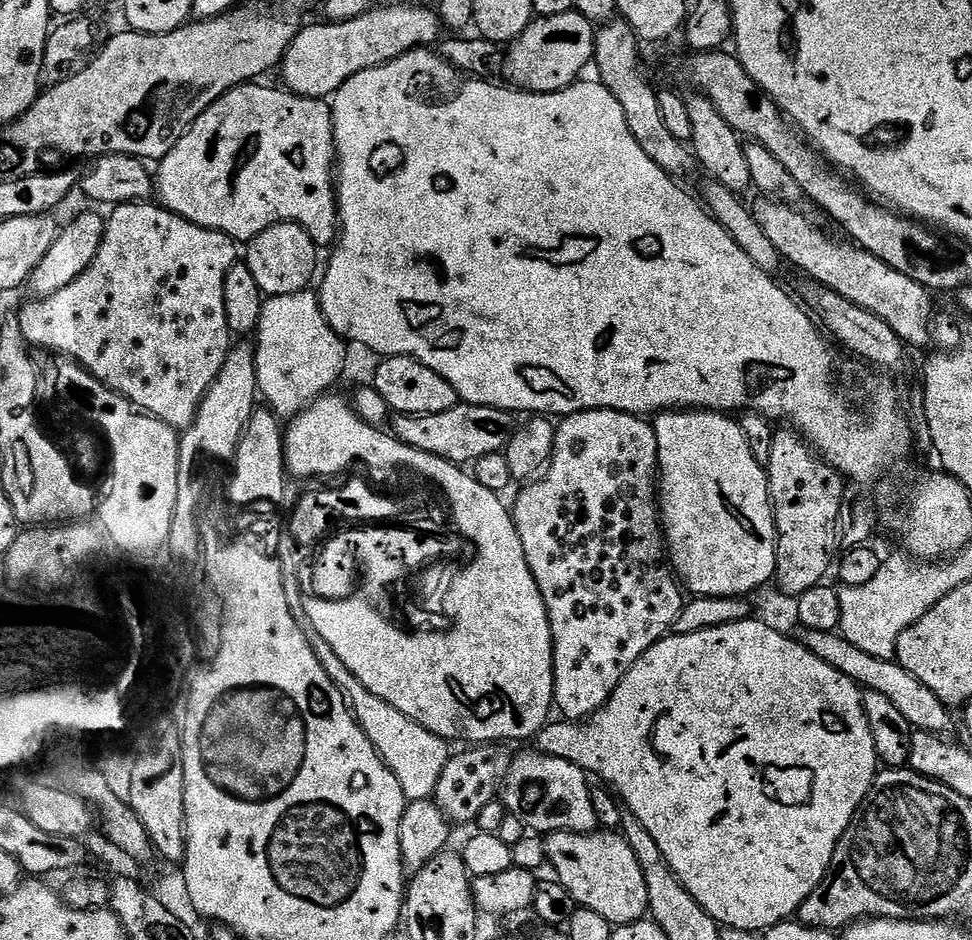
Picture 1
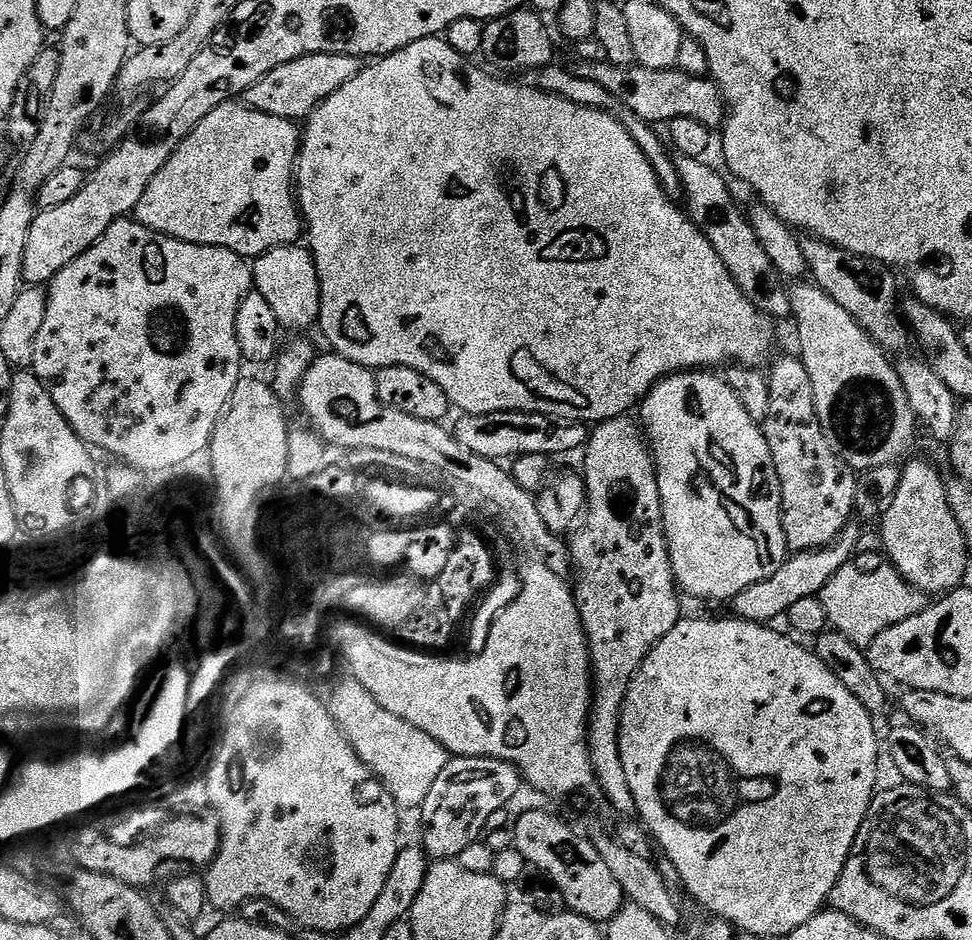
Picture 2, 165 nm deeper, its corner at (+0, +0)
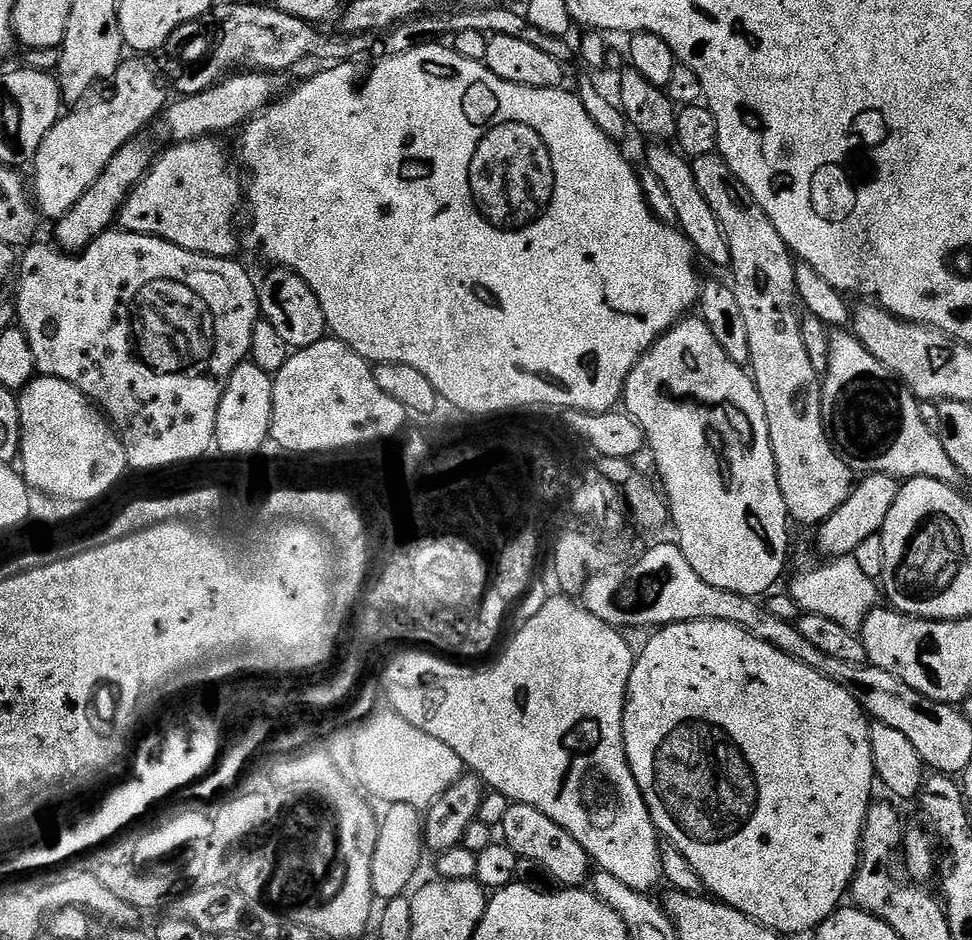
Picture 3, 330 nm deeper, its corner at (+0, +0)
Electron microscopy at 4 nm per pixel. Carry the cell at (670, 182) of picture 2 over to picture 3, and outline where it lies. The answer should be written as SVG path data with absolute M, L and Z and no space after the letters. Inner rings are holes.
M652 142L648 145L650 146L646 168L647 171L654 174L654 178L658 178L658 182L662 182L662 190L666 190L666 198L670 198L670 206L674 206L675 227L679 228L684 237L691 242L701 261L709 260L710 263L727 269L732 263L730 246L726 242L726 234L722 230L714 210L710 210L710 202L706 202L702 190L698 190L698 182L694 178L692 169L692 160L675 147L667 148L669 146L667 143Z

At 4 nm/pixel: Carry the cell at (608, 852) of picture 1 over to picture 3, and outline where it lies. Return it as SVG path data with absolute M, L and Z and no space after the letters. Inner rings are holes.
M509 803L502 825L503 832L503 843L507 844L510 850L514 850L516 856L521 860L533 860L541 864L549 877L555 883L556 880L560 883L557 885L578 888L589 883L590 873L594 868L592 859L588 857L586 850L582 850L582 846L578 846L573 836L566 834L566 830L558 826L558 822L546 818L542 810L529 804Z

